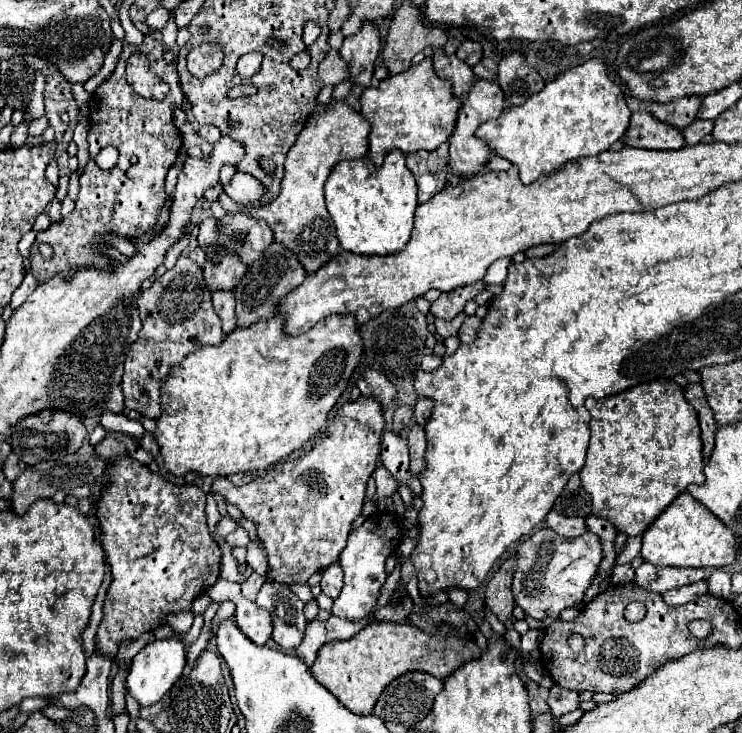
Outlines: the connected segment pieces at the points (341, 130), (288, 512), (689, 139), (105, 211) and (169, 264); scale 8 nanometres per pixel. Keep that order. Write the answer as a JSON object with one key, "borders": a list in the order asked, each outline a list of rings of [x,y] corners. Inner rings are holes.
{"borders":[[[[334,102],[330,108],[322,108],[318,114],[312,114],[304,130],[298,134],[296,144],[290,148],[286,156],[280,196],[276,196],[272,202],[264,206],[244,206],[236,204],[222,191],[218,201],[227,212],[244,210],[252,216],[262,216],[268,222],[268,226],[276,232],[274,240],[278,244],[284,244],[284,248],[288,248],[290,252],[294,252],[302,268],[308,274],[312,274],[340,254],[336,226],[324,204],[324,182],[338,162],[366,156],[368,132],[370,124],[366,118],[362,118],[344,102]]],[[[358,398],[342,404],[336,418],[330,422],[326,432],[316,440],[316,444],[298,458],[288,458],[268,470],[266,476],[252,480],[246,486],[234,486],[228,478],[218,478],[212,482],[212,492],[224,496],[230,504],[238,506],[242,514],[256,522],[258,538],[268,552],[268,572],[266,578],[274,582],[300,582],[304,584],[312,574],[328,568],[332,562],[338,562],[340,552],[346,546],[348,532],[352,522],[360,516],[366,482],[376,470],[380,438],[384,432],[384,416],[382,406],[372,398]]],[[[696,120],[692,122],[688,128],[684,128],[684,140],[686,144],[698,144],[702,142],[704,136],[712,134],[712,128],[714,128],[714,120]]],[[[146,36],[144,42],[140,46],[124,46],[122,50],[122,56],[120,56],[120,62],[116,66],[116,70],[112,72],[112,76],[108,80],[104,80],[92,94],[90,102],[88,102],[88,116],[90,116],[90,124],[88,124],[88,142],[90,142],[90,160],[80,176],[80,192],[78,192],[78,200],[76,200],[76,208],[74,212],[68,216],[68,218],[62,218],[54,224],[50,224],[48,230],[42,230],[36,234],[36,242],[32,244],[30,248],[30,272],[34,274],[34,278],[38,282],[44,282],[44,280],[50,280],[54,276],[72,276],[74,270],[82,270],[84,266],[94,266],[94,268],[100,268],[100,270],[110,270],[112,266],[112,258],[110,256],[104,256],[100,252],[100,248],[112,248],[110,244],[104,242],[106,236],[110,234],[116,234],[120,238],[140,238],[144,236],[148,230],[154,230],[156,224],[158,224],[158,218],[160,218],[160,212],[162,212],[162,206],[166,202],[166,194],[164,194],[164,178],[166,178],[166,172],[168,168],[174,164],[174,160],[178,158],[178,152],[180,152],[180,146],[182,146],[182,138],[180,138],[180,130],[174,126],[172,122],[172,112],[174,108],[180,108],[182,100],[184,100],[184,92],[180,88],[180,82],[178,82],[178,74],[174,70],[172,64],[166,64],[164,58],[164,46],[154,38],[154,36]],[[136,52],[144,52],[150,60],[150,66],[152,70],[170,86],[170,92],[164,100],[146,100],[142,98],[140,94],[136,94],[132,87],[126,82],[125,70],[126,60],[136,54]],[[106,146],[116,146],[118,152],[120,152],[120,158],[118,158],[118,164],[110,170],[102,170],[98,164],[96,164],[96,156],[102,148]],[[132,156],[138,156],[138,162],[132,164],[130,158]],[[40,244],[50,244],[52,250],[54,250],[54,258],[52,260],[44,260],[38,252],[38,246]]],[[[186,233],[175,245],[173,245],[166,254],[164,265],[169,270],[174,267],[177,259],[187,248],[190,242],[190,234]]]]}

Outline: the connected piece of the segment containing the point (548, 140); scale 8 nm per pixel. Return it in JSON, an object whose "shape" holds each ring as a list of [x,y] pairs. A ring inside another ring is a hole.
{"shape":[[[592,58],[546,84],[522,106],[510,108],[500,118],[482,124],[478,136],[486,140],[496,154],[520,168],[520,180],[524,184],[532,184],[568,160],[596,156],[608,150],[624,136],[628,120],[630,108],[624,90],[610,78],[606,60]]]}

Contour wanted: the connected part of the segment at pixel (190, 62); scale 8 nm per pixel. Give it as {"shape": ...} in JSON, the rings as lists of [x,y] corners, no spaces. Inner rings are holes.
{"shape":[[[218,42],[194,46],[187,55],[187,68],[197,78],[204,78],[222,66],[224,52]]]}

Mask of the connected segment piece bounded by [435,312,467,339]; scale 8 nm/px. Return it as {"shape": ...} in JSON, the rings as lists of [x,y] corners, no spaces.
{"shape":[[[461,312],[451,321],[446,321],[444,319],[435,318],[435,329],[436,332],[443,338],[446,339],[450,336],[458,335],[458,330],[460,329],[463,321],[466,319],[465,313]]]}

